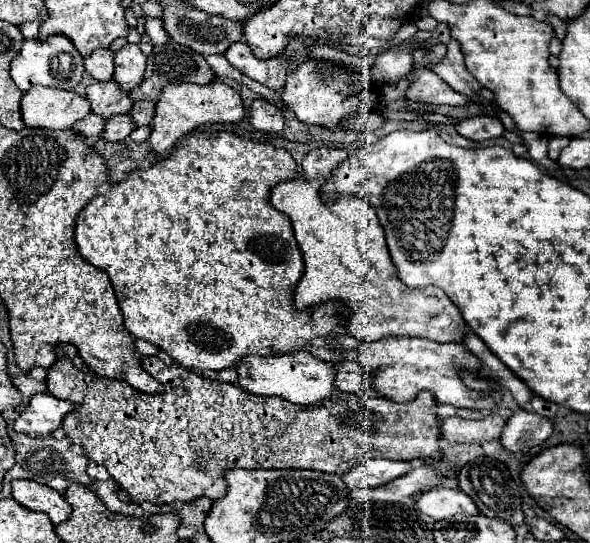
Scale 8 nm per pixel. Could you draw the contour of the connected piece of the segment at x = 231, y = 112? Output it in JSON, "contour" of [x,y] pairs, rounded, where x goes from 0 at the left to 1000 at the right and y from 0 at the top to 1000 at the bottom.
{"contour":[[[288,153],[275,164],[264,204],[258,219],[258,245],[251,252],[251,263],[261,282],[281,282],[302,252],[315,249],[329,234],[353,230],[353,227],[403,227],[414,215],[414,190],[407,182],[407,171],[390,164],[380,153],[353,153],[353,157],[329,157],[329,153]]]}

